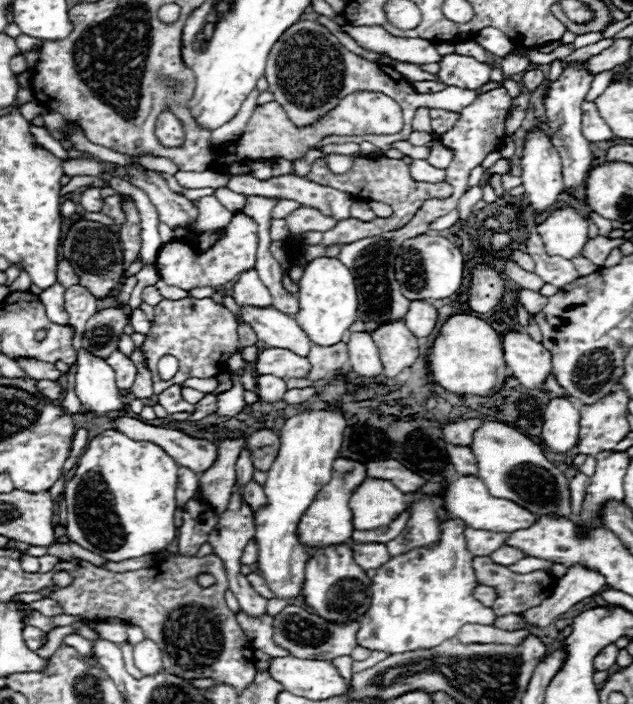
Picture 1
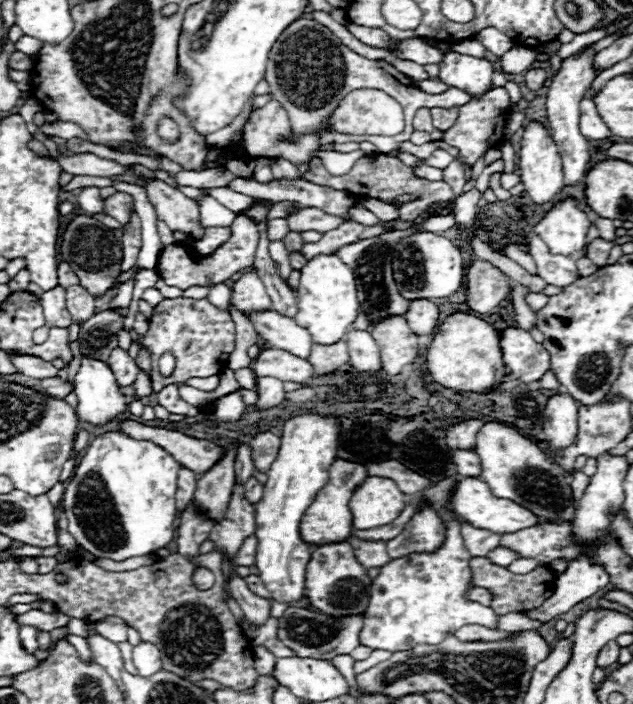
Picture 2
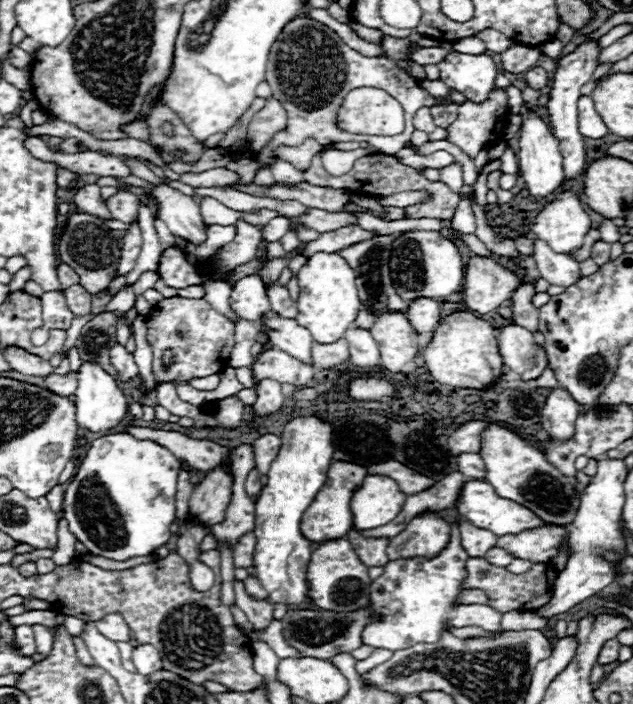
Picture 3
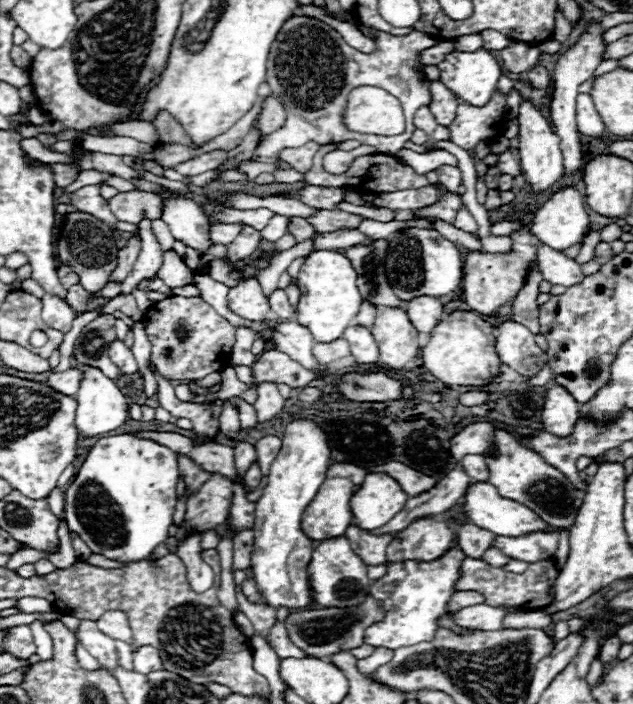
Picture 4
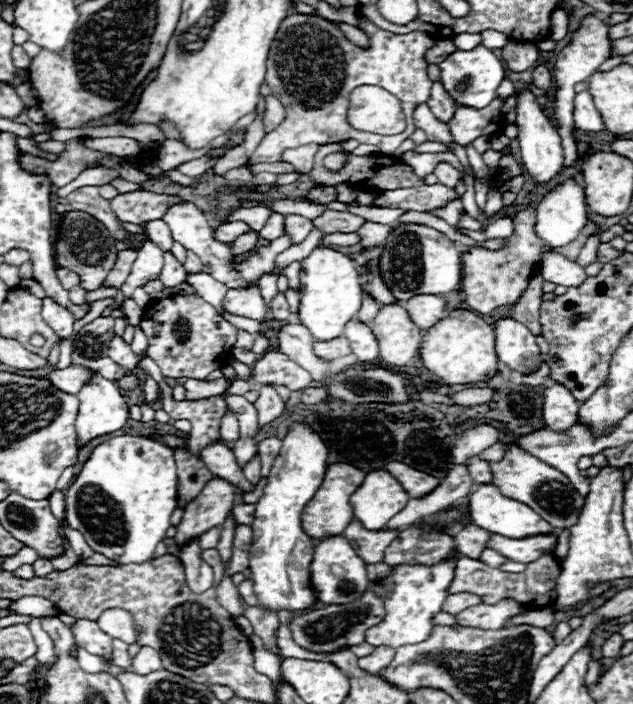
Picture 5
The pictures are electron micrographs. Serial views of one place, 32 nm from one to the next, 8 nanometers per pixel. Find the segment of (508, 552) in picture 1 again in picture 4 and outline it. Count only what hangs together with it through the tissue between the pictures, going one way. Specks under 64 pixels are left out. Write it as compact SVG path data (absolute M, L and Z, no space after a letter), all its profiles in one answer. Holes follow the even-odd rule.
M490 548L490 550L486 550L482 558L484 558L484 560L486 560L490 566L496 566L496 568L506 566L506 564L510 562L510 560L508 560L508 556L504 556L504 552L497 548Z

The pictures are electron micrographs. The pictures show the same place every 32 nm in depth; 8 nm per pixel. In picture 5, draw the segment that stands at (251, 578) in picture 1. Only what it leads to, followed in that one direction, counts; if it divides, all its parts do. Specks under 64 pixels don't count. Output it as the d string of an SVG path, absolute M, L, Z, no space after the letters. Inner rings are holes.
M244 580L244 582L238 586L238 592L242 594L242 598L244 598L248 604L258 604L258 596L254 594L254 582L252 582L252 580Z

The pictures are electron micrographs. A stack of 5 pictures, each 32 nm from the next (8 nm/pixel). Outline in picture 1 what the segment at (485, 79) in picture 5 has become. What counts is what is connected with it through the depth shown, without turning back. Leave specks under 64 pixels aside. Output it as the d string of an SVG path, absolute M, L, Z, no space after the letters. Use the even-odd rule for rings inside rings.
M450 54L440 60L438 76L446 86L476 90L490 80L490 64L480 64L472 56Z

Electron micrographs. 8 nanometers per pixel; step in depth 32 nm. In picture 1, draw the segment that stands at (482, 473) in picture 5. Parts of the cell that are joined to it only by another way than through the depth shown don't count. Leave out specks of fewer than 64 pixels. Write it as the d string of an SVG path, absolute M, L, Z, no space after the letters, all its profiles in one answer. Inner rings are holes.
M444 444L444 448L446 448L448 458L452 460L458 474L476 476L476 460L474 460L470 448L460 448L460 446L454 446L454 444Z

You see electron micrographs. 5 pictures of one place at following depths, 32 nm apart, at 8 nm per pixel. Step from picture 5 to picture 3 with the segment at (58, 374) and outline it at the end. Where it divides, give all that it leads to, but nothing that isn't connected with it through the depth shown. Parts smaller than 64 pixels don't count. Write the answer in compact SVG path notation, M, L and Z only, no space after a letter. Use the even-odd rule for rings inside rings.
M52 374L44 380L42 386L48 388L50 392L56 392L58 396L70 396L76 392L76 374L68 374L68 376Z

